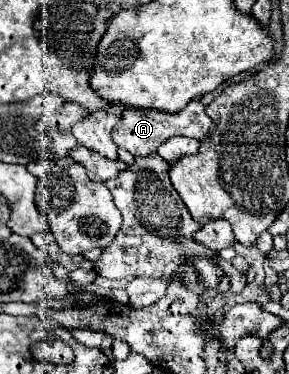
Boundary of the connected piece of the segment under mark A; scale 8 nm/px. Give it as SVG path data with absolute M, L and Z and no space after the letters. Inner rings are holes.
M201 99L191 101L183 111L179 113L165 113L165 111L155 111L155 109L123 109L123 119L121 123L113 129L111 137L113 141L127 149L129 153L137 155L151 155L157 151L157 147L167 141L173 135L185 135L185 137L193 137L193 139L203 139L207 129L211 127L211 117L205 113L205 105L201 103Z

